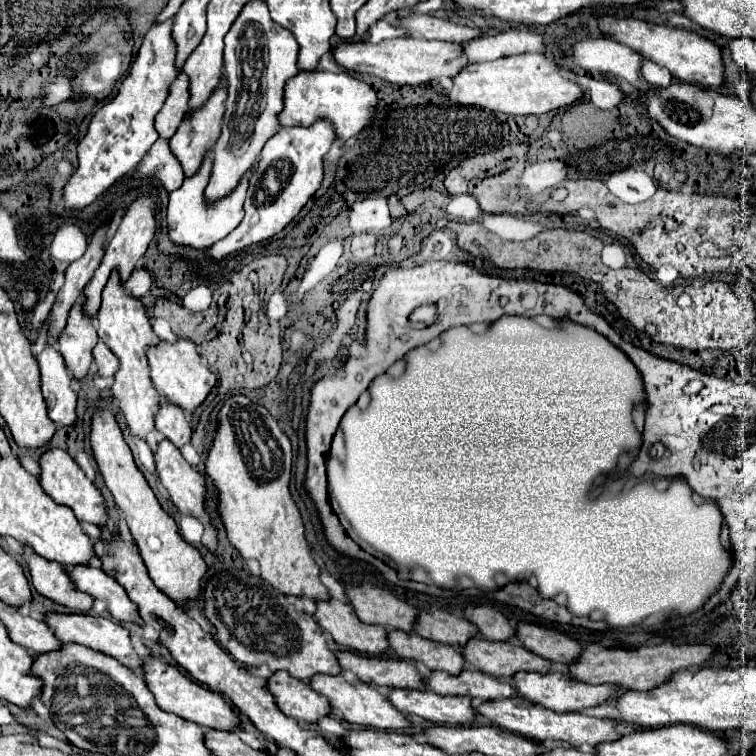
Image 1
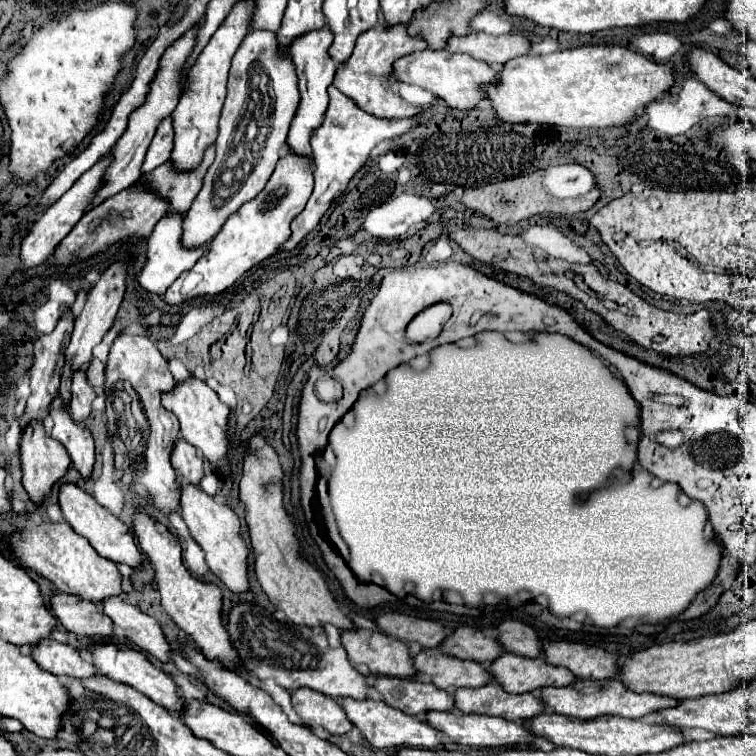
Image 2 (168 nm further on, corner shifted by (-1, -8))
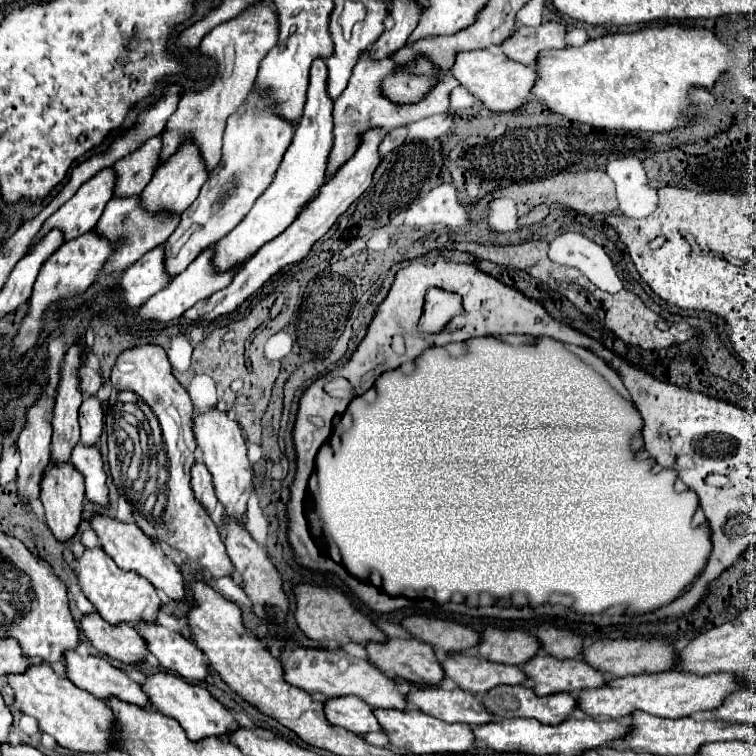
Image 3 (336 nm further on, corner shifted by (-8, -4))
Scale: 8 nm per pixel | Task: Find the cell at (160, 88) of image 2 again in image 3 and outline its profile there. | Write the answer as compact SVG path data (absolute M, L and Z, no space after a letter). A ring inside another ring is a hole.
M114 168L100 170L94 178L84 182L78 188L78 192L44 222L34 242L38 242L38 238L42 238L44 232L52 228L64 230L66 240L72 240L92 230L98 224L108 200L112 198L114 188L116 188L116 170Z

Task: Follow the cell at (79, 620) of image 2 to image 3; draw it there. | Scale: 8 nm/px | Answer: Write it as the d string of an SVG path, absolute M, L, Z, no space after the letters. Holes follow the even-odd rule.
M88 612L80 618L82 634L96 650L120 662L134 664L144 658L146 644L130 624L108 624L98 612Z

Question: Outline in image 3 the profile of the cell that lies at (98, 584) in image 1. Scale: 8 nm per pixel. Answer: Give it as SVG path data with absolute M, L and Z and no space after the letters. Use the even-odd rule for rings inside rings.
M136 622L134 630L140 632L148 652L154 654L166 670L184 676L188 682L208 676L208 664L202 650L182 634L176 634L158 622Z

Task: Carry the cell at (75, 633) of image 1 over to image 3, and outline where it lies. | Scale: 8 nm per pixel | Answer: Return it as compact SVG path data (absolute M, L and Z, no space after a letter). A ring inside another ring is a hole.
M168 672L146 674L146 680L140 686L146 692L148 702L162 714L176 718L180 726L186 730L190 740L200 740L204 736L224 736L226 732L238 728L238 722L230 716L230 712L204 686L186 682L176 674L168 674Z

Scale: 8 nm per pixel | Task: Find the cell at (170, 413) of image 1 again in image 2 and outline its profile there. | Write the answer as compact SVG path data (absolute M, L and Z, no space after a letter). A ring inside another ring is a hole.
M177 440L175 448L173 448L171 462L173 462L173 468L179 470L183 482L199 486L201 478L205 476L205 464L191 444L185 444L183 440Z

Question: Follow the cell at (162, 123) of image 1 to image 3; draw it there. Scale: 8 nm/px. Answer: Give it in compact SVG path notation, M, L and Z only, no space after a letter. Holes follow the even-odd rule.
M162 134L150 138L140 150L118 160L114 164L118 174L114 196L140 194L140 190L144 190L144 186L150 182L152 174L160 164L160 152L162 152Z

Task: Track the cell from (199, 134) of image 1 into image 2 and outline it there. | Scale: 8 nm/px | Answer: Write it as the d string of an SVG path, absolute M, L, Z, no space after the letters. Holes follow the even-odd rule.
M207 148L205 158L197 170L191 172L175 172L169 162L155 168L153 172L141 176L137 182L145 182L145 186L153 186L157 194L165 194L165 200L169 202L169 210L165 214L185 214L201 190L203 176L207 168L213 164L215 148Z

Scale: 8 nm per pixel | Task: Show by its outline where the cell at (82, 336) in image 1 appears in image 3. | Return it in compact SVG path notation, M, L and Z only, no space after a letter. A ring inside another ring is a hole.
M88 396L80 406L80 440L84 444L96 444L104 428L102 404L96 396Z

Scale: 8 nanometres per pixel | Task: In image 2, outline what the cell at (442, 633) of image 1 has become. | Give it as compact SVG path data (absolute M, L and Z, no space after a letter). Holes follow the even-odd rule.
M461 626L441 644L443 652L461 660L473 660L479 664L491 664L503 654L501 644L495 638L485 636L481 630Z

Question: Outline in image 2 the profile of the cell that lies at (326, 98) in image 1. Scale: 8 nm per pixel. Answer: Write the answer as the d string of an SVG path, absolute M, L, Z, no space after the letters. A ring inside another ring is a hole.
M329 86L329 108L325 114L325 122L313 132L313 138L311 138L311 146L313 146L313 154L315 154L315 170L313 170L315 188L313 188L313 194L307 200L305 208L293 218L291 236L285 244L281 244L281 248L277 248L277 254L297 248L297 244L319 226L321 218L325 216L325 212L329 210L333 200L337 200L345 192L349 180L367 164L369 154L377 146L377 142L381 142L385 138L403 136L405 132L413 130L419 124L421 124L419 120L375 118L375 116L363 112L359 106L355 106L351 102L351 98L341 94L335 86Z

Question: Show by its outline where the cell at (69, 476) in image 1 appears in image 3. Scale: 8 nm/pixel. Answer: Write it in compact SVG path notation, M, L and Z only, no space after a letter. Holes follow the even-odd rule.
M94 514L90 518L90 524L96 532L96 536L102 542L104 552L124 570L136 570L140 576L144 576L154 588L162 590L168 598L182 600L186 598L186 586L184 586L184 576L180 574L178 566L166 556L162 550L160 542L154 542L150 536L146 536L134 522L122 522L104 514Z

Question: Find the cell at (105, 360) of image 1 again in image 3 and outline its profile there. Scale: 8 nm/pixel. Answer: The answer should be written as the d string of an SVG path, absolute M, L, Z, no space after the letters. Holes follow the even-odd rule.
M88 366L80 368L80 388L82 388L82 392L96 394L98 388L100 388L100 384L102 384L102 376L100 376L98 370L88 368Z

